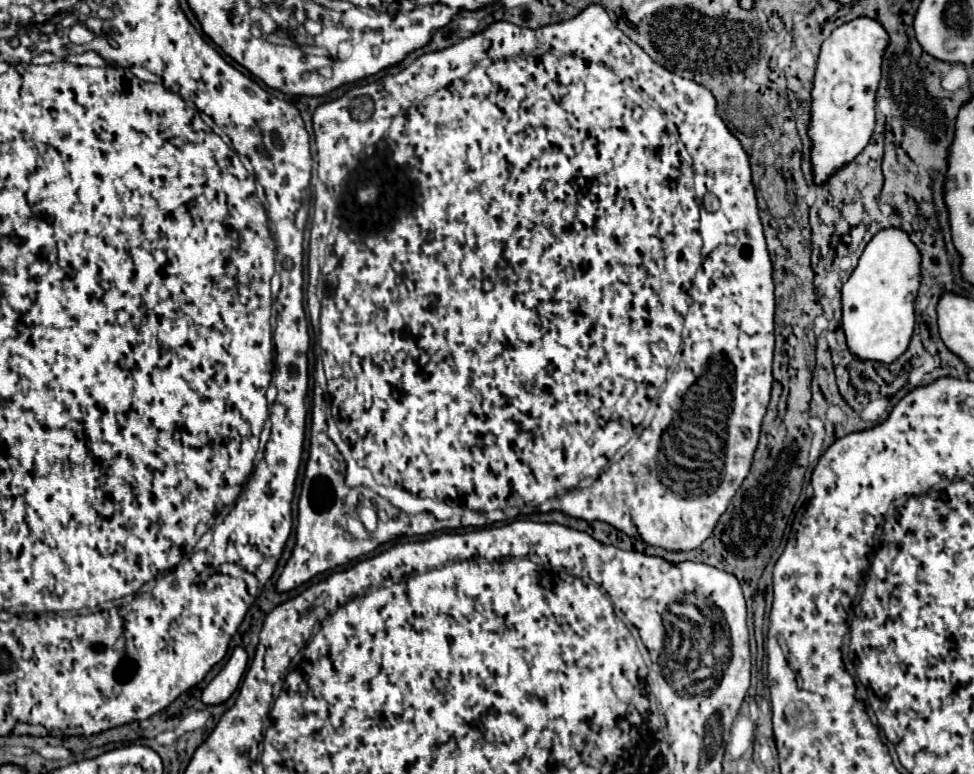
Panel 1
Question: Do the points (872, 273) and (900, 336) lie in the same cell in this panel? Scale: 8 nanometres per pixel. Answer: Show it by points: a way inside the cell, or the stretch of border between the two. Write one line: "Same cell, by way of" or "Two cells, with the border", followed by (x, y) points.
Same cell, by way of (890, 305)

